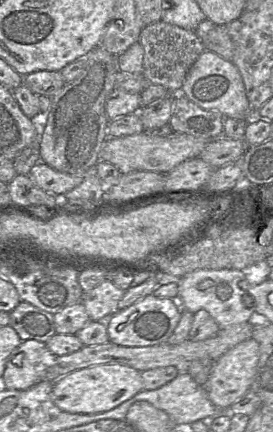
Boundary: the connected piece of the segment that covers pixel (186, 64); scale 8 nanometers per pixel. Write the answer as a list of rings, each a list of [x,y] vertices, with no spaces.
[[[162,20],[145,26],[141,31],[139,42],[144,49],[144,79],[148,84],[165,87],[172,94],[180,93],[190,68],[205,50],[195,31]]]

